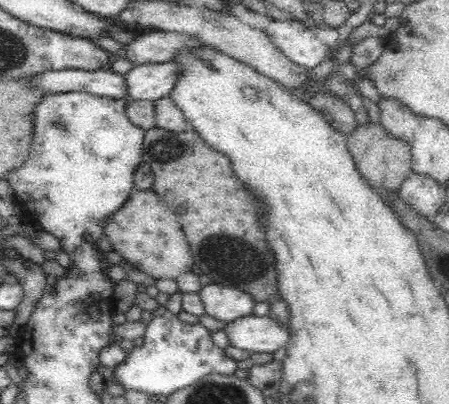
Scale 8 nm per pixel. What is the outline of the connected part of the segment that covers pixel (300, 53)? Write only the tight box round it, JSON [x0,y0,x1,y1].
[265,18,329,69]

